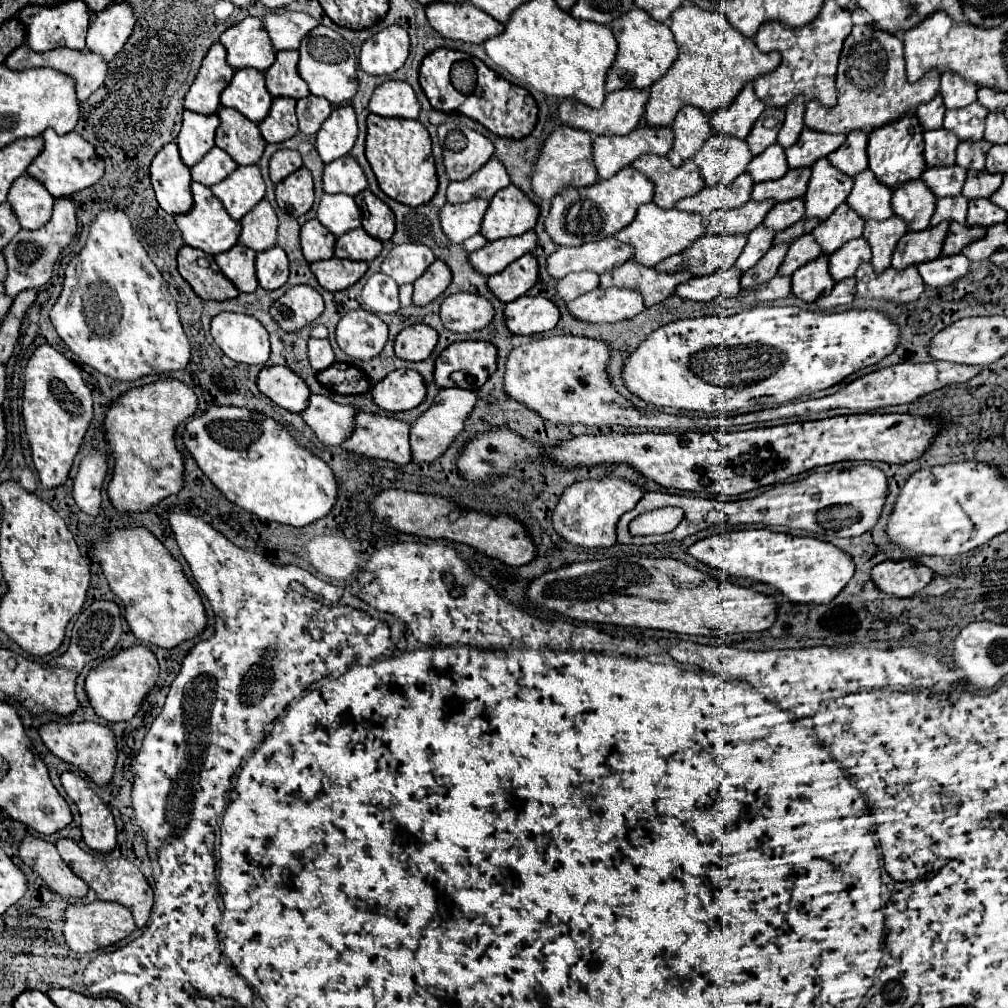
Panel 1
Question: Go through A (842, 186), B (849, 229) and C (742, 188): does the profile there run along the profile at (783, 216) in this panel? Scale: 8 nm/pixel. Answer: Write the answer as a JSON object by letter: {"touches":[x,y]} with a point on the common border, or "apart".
{"A":{"touches":[804,207]},"B":"apart","C":"apart"}

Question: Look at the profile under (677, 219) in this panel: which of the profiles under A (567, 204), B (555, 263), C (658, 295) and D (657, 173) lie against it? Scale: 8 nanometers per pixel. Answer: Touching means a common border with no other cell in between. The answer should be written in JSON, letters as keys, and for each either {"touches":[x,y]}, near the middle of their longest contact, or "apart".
{"A":{"touches":[633,219]},"B":{"touches":[625,244]},"C":{"touches":[640,264]},"D":{"touches":[661,207]}}

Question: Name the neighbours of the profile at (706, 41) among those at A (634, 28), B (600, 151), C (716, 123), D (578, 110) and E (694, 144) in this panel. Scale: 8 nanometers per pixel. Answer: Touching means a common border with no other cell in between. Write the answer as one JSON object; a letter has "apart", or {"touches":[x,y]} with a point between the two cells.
{"A":{"touches":[676,56]},"B":{"touches":[658,127]},"C":{"touches":[733,99]},"D":{"touches":[646,102]},"E":{"touches":[690,105]}}

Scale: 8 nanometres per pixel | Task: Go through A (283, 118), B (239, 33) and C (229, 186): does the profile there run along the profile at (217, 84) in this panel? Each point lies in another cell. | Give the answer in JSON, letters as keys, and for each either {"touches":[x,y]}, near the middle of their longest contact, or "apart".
{"A":"apart","B":{"touches":[225,56]},"C":"apart"}

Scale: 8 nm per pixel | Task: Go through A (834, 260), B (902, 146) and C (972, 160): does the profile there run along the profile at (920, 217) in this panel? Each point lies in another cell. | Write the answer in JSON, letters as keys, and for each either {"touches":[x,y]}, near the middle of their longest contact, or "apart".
{"A":"apart","B":{"touches":[906,182]},"C":"apart"}

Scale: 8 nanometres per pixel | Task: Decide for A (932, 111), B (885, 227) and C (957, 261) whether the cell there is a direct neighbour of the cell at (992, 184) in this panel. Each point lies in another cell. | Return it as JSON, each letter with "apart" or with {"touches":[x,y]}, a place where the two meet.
{"A":"apart","B":"apart","C":"apart"}

